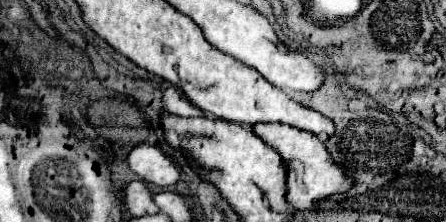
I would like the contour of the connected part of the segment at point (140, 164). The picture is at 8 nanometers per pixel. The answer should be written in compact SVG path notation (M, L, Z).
M135 146L127 156L127 166L135 172L143 182L155 184L159 188L169 188L177 182L179 172L173 162L155 146Z

